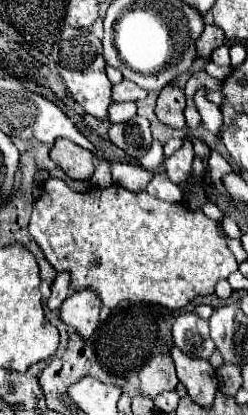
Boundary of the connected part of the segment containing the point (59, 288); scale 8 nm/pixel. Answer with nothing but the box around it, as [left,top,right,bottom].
[47,272,71,310]

